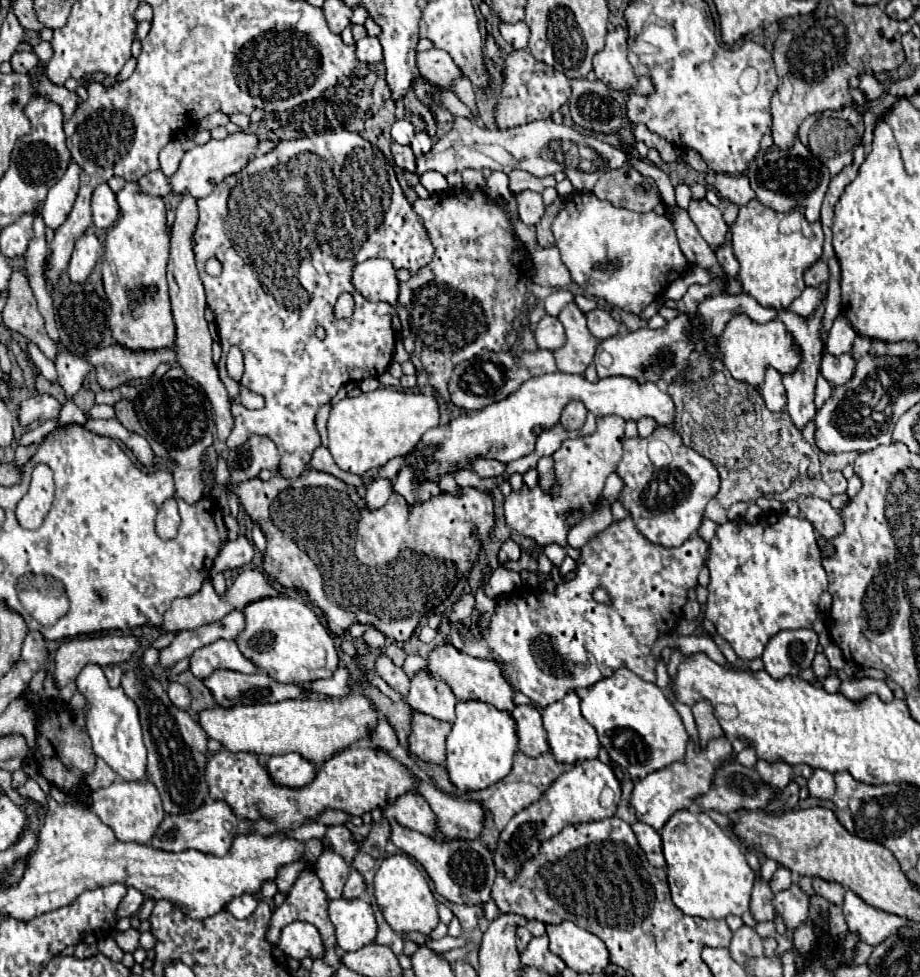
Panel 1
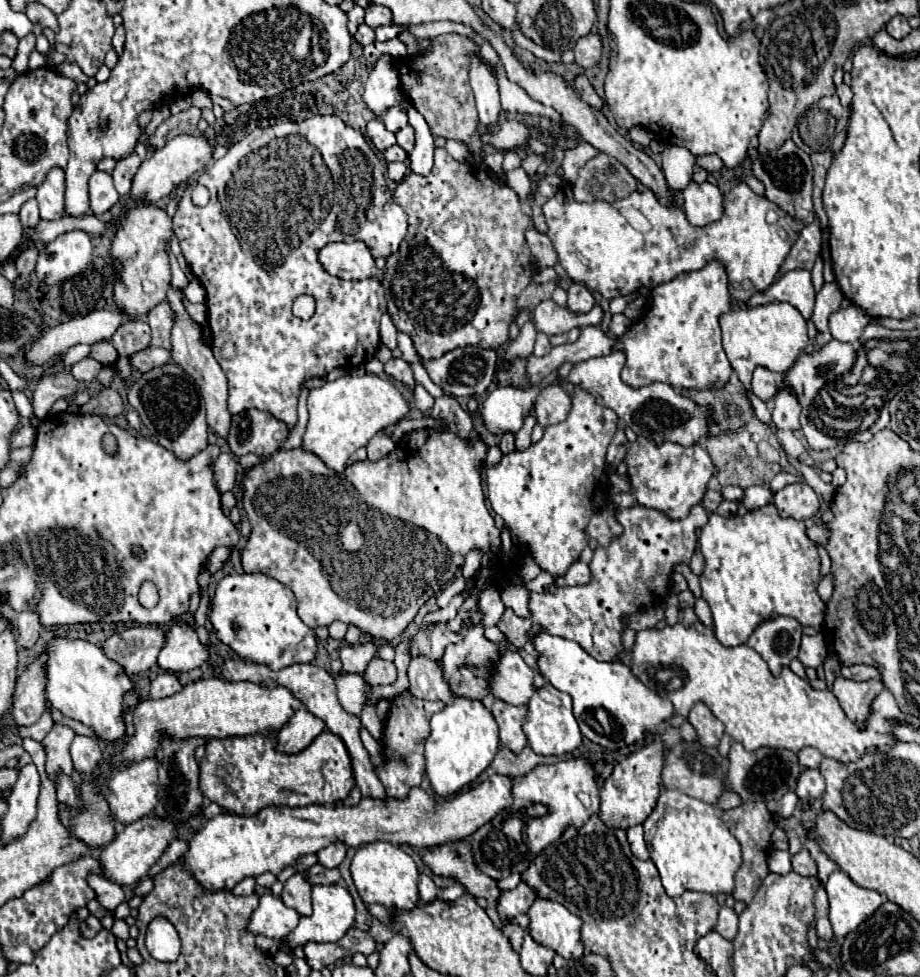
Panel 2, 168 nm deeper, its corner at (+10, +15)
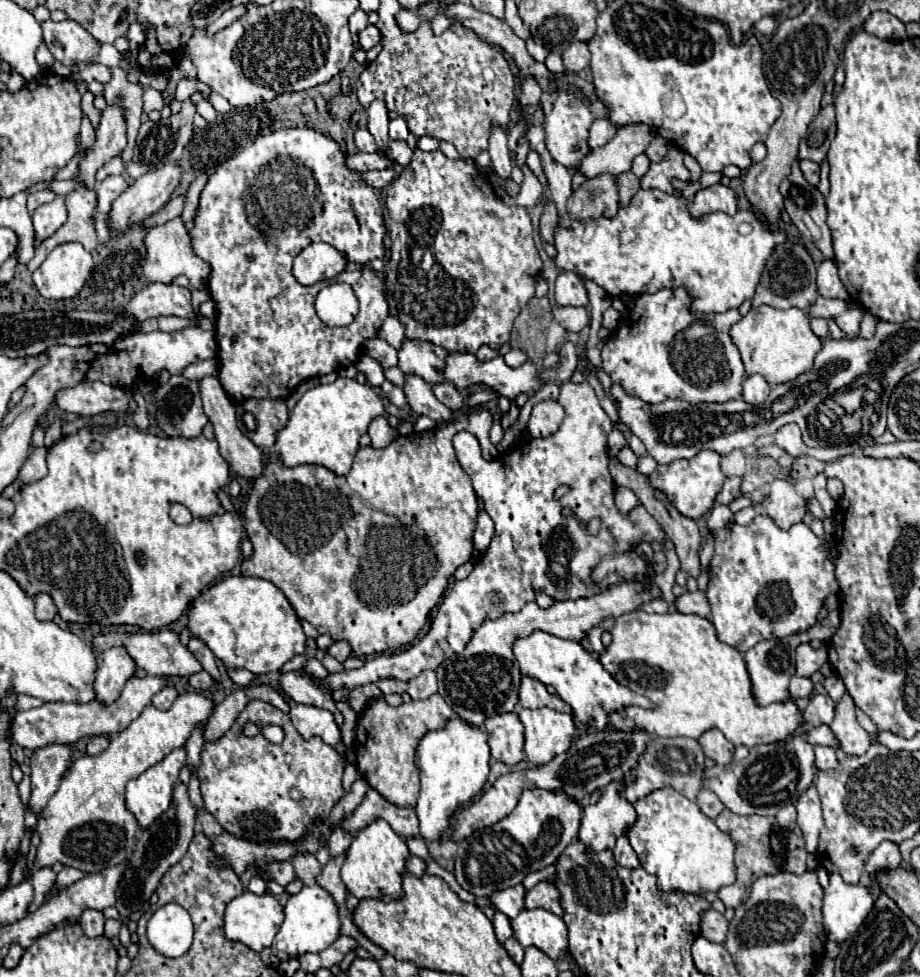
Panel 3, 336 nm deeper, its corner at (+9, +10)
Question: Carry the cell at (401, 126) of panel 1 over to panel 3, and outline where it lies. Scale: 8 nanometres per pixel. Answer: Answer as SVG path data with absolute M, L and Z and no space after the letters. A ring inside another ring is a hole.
M396 117L390 121L390 139L406 139L408 137L408 127L404 119Z

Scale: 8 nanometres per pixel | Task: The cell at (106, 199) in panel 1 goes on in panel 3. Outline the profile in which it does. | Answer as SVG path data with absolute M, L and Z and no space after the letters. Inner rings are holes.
M110 175L106 177L102 183L96 185L96 193L98 193L98 211L100 213L108 213L112 201L128 187L128 183L124 181L122 175Z

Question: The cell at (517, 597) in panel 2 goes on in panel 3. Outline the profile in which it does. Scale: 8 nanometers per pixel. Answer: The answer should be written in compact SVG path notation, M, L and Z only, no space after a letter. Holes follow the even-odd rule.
M624 581L622 585L610 587L608 591L592 597L558 601L550 609L540 609L532 601L524 605L520 613L508 613L496 621L484 621L472 635L472 641L468 641L462 655L456 655L438 665L438 693L460 719L464 719L468 725L482 727L488 717L494 717L498 713L510 713L518 707L518 687L522 673L512 653L512 641L516 637L526 637L528 633L540 629L562 639L582 641L584 637L588 637L588 631L598 627L606 617L620 617L638 609L642 603L658 597L662 597L662 591L654 583L644 585L638 581Z

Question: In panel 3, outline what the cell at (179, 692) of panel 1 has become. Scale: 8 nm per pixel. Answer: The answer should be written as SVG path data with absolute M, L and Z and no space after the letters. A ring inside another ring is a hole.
M164 687L162 691L158 691L154 697L152 697L152 705L160 711L168 711L174 703L174 699L178 697L178 691L174 687Z

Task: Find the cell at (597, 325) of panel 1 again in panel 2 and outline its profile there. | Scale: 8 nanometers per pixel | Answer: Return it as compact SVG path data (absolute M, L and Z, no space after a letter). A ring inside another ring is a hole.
M571 284L571 288L567 290L567 308L571 312L577 312L577 314L587 314L593 306L595 306L595 298L593 294L583 286L583 284Z

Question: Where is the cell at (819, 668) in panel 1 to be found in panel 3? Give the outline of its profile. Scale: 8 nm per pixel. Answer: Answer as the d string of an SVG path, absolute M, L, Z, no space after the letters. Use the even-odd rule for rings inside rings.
M800 643L796 649L796 675L810 677L826 663L826 659L828 659L826 647L812 649L810 643Z

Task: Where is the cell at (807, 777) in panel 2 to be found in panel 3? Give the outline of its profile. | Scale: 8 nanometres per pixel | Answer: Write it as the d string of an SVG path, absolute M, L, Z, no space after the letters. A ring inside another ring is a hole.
M814 787L806 789L800 795L796 809L798 809L798 827L802 829L802 835L806 841L804 849L808 853L816 853L818 835L820 835L820 829L824 825L824 819L822 819L822 809L820 809L820 797L818 797Z

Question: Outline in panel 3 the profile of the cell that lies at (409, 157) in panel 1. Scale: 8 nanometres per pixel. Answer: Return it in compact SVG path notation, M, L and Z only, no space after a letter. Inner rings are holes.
M356 129L354 143L362 153L376 153L376 143L374 143L374 137L368 133L368 129Z

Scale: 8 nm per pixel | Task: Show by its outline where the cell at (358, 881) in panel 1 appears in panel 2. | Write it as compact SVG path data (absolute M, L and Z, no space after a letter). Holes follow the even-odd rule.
M315 864L307 870L307 878L311 884L323 884L323 886L329 886L329 884L337 884L341 880L341 872L339 868L323 868L321 864Z

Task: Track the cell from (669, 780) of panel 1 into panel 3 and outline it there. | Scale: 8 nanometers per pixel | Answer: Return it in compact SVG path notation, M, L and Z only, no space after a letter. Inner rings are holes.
M612 781L596 805L584 807L578 841L592 853L612 849L632 821L636 821L636 811L632 809L632 803L620 799L618 783Z

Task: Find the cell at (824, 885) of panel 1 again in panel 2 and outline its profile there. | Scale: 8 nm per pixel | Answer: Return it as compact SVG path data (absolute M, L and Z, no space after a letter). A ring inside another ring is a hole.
M803 848L799 854L795 854L791 858L791 864L793 864L793 872L797 872L801 876L817 876L817 864L811 858L807 848Z

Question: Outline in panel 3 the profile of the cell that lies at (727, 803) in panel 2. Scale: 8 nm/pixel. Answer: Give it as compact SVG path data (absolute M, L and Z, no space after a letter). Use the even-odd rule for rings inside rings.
M700 789L700 791L698 791L698 795L696 795L696 805L698 805L698 809L700 809L706 817L710 817L710 819L716 819L718 813L724 809L722 801L720 801L710 789Z

